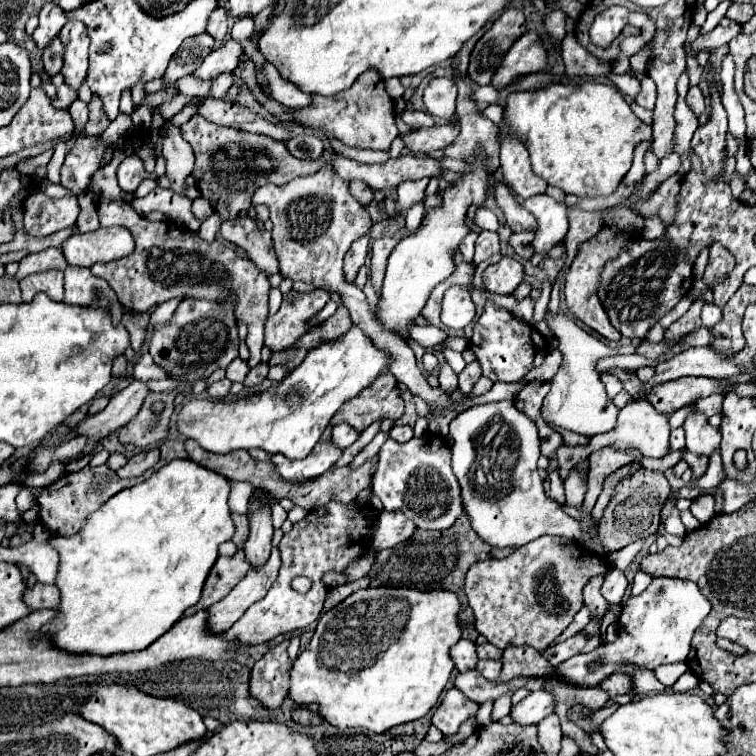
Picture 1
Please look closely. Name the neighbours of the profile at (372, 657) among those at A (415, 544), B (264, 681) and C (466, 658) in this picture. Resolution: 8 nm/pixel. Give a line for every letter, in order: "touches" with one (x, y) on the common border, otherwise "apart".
A: touches (426, 590)
B: touches (290, 679)
C: touches (451, 655)

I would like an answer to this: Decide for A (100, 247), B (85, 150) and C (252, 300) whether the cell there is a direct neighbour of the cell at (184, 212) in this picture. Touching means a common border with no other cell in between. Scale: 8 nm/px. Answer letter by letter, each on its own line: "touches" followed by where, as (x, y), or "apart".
A: apart
B: apart
C: touches (182, 225)

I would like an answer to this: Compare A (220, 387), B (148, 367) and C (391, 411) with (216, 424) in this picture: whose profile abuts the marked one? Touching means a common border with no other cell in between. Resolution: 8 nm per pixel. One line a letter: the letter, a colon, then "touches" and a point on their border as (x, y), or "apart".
A: touches (213, 399)
B: apart
C: touches (355, 396)

